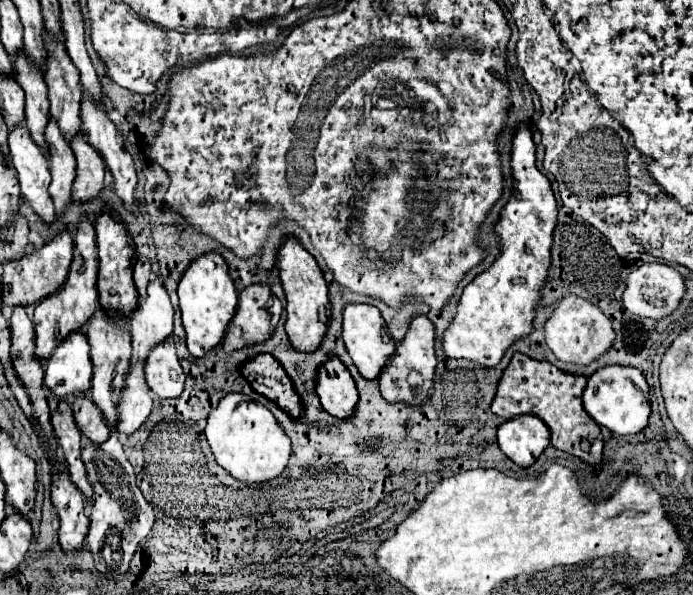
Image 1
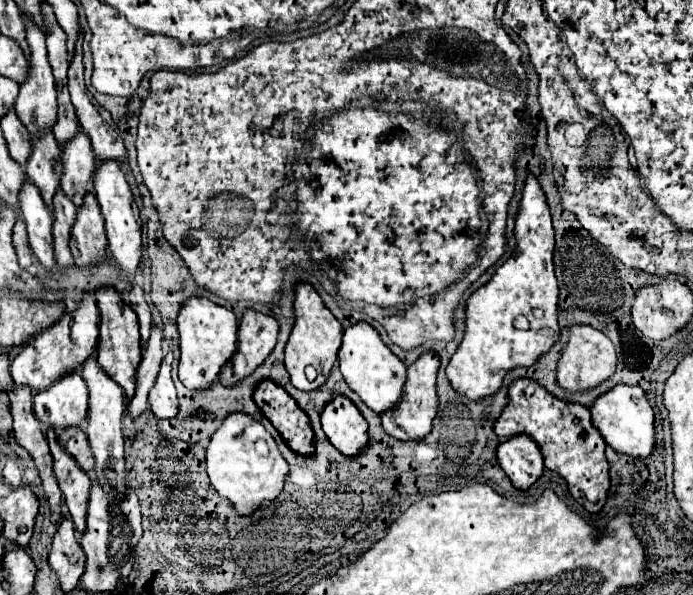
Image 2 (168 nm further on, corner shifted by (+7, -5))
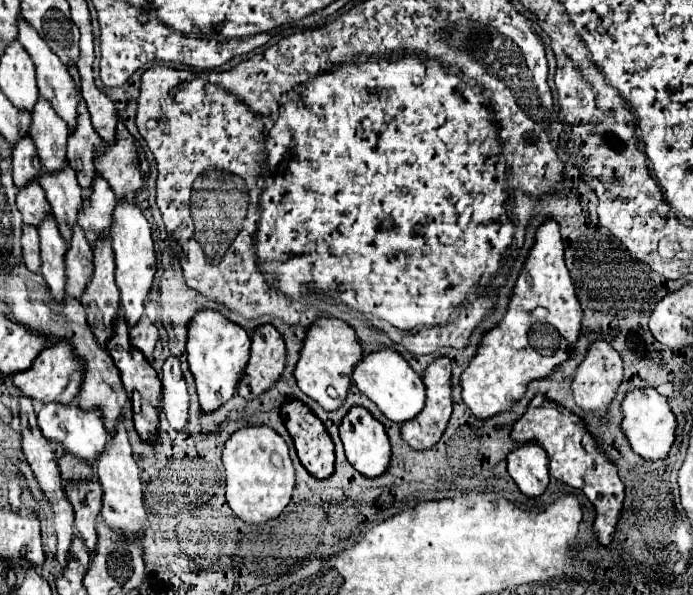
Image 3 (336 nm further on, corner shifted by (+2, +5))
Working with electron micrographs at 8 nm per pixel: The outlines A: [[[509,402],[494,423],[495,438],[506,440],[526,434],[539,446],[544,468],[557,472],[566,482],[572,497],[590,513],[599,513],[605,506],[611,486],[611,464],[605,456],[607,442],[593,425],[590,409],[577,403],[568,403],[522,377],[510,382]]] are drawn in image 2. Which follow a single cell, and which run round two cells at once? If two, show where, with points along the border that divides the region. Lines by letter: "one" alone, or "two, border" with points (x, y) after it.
A: one

